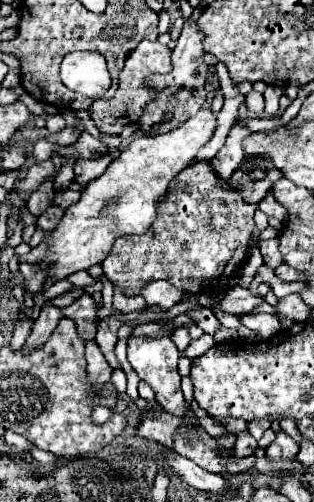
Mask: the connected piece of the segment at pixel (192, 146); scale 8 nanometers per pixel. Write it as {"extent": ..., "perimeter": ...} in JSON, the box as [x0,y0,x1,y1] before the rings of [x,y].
{"extent":[41,106,217,280],"perimeter":[[[203,106],[195,116],[191,116],[189,120],[185,120],[183,124],[173,128],[171,132],[157,134],[157,136],[141,136],[141,138],[133,140],[125,150],[121,150],[119,158],[115,158],[99,178],[95,178],[87,184],[87,188],[81,194],[81,200],[65,210],[61,222],[51,232],[51,236],[49,236],[49,254],[41,262],[41,266],[51,264],[49,276],[53,276],[57,280],[63,280],[67,274],[87,270],[93,264],[101,264],[101,260],[111,250],[111,244],[113,244],[115,236],[147,232],[147,228],[153,224],[153,220],[157,216],[157,206],[167,198],[169,182],[183,168],[187,168],[195,160],[197,152],[213,138],[215,128],[217,128],[217,114],[211,108]]]}

